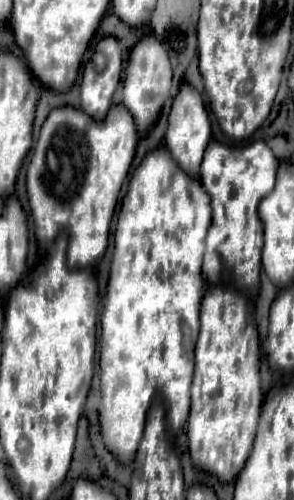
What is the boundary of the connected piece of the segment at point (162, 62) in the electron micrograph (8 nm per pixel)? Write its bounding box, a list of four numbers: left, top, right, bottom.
[123,32,173,132]

